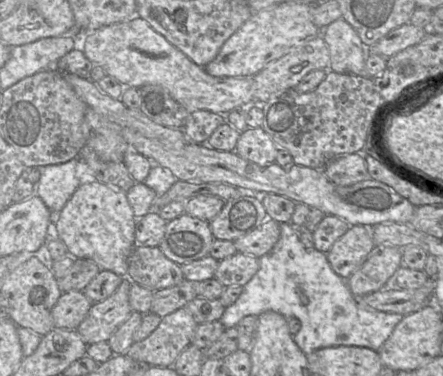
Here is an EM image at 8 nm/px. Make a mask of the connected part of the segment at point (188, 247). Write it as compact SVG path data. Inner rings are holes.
M184 213L167 223L158 247L169 260L179 265L204 258L215 240L209 222Z

